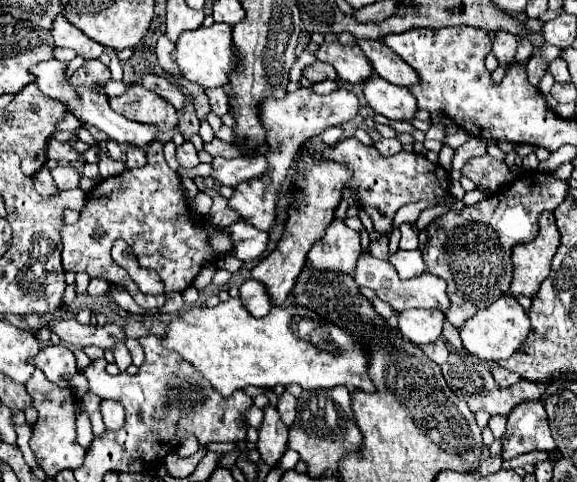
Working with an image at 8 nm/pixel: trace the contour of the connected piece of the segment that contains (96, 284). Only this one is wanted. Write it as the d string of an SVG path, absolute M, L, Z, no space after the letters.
M101 277L93 278L90 280L87 292L92 297L104 295L109 290L110 284Z

